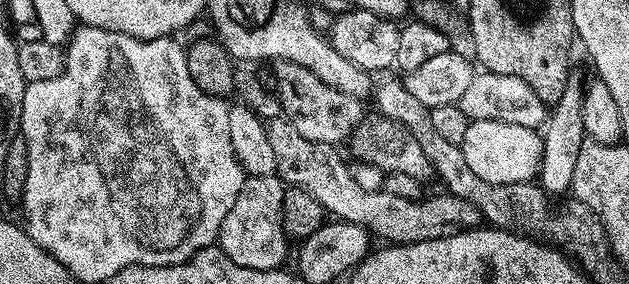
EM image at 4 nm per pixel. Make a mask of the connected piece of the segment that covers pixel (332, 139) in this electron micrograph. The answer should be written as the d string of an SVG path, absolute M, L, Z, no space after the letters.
M293 61L275 62L276 85L275 92L278 94L283 107L283 116L291 121L306 139L314 139L322 143L330 143L339 146L340 141L347 142L356 128L364 122L366 110L365 102L354 95L346 95L346 91L338 91L338 87L330 87L330 83L322 83L314 71L302 67Z

